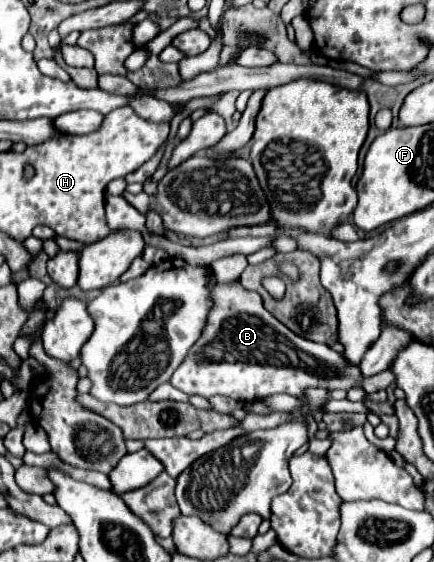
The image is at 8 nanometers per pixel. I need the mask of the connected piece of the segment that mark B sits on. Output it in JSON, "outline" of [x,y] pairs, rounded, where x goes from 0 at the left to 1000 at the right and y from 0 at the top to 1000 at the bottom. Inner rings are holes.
{"outline":[[[532,500],[518,507],[500,507],[491,518],[491,550],[482,557],[477,585],[468,589],[468,600],[440,617],[440,628],[431,632],[431,642],[399,664],[394,685],[426,696],[431,703],[523,703],[541,714],[597,714],[611,706],[624,706],[634,699],[661,699],[675,706],[694,706],[707,689],[744,689],[753,696],[790,692],[804,696],[813,689],[832,689],[841,703],[864,699],[873,692],[892,692],[906,678],[910,667],[906,660],[882,660],[859,671],[836,671],[832,657],[813,646],[804,646],[790,628],[767,625],[763,617],[726,607],[707,607],[680,593],[671,593],[647,571],[638,571],[611,546],[588,518],[569,518],[551,500]]]}

